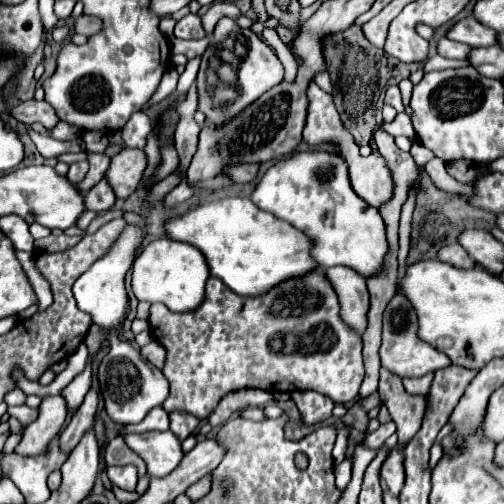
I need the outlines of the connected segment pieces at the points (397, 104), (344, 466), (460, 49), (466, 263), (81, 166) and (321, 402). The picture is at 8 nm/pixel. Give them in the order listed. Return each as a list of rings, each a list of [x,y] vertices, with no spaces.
[[[390,86],[390,88],[388,88],[384,102],[390,104],[390,106],[394,106],[398,112],[404,112],[404,104],[402,104],[402,98],[400,98],[400,90],[398,90],[398,86]]]
[[[348,456],[344,462],[340,462],[334,472],[336,472],[336,484],[338,484],[338,488],[346,488],[348,482],[350,482],[350,478],[352,478],[352,458]]]
[[[440,38],[438,40],[438,54],[444,58],[456,58],[456,60],[464,60],[468,56],[468,46],[460,44],[460,42],[452,42],[448,38]]]
[[[446,244],[444,248],[440,248],[438,260],[448,262],[456,268],[474,268],[476,262],[466,254],[466,250],[460,244]]]
[[[76,162],[76,164],[70,164],[70,170],[68,170],[68,180],[72,180],[72,184],[80,182],[88,172],[88,162]]]
[[[310,390],[310,392],[292,392],[292,400],[296,402],[302,414],[302,422],[306,424],[318,424],[332,416],[334,402],[328,396]]]

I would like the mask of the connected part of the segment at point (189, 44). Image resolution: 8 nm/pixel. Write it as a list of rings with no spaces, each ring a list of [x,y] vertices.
[[[202,38],[202,40],[172,40],[172,52],[174,54],[186,54],[188,58],[192,56],[200,56],[204,54],[204,50],[208,48],[210,44],[210,38]]]

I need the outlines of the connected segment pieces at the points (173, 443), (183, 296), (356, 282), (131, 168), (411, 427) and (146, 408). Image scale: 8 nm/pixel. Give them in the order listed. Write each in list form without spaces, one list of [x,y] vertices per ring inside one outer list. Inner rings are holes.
[[[144,432],[144,434],[122,434],[124,442],[136,452],[148,466],[150,476],[170,474],[182,460],[184,452],[180,440],[170,432]]]
[[[160,238],[150,242],[136,256],[132,264],[132,292],[138,300],[160,302],[172,312],[192,312],[204,300],[204,284],[208,280],[208,264],[196,248],[184,242],[174,242],[170,238]]]
[[[334,266],[326,270],[332,288],[338,294],[342,306],[342,318],[348,322],[358,334],[364,332],[366,314],[368,314],[368,290],[364,278],[356,270],[348,270],[344,266]]]
[[[124,148],[120,154],[116,154],[104,174],[104,180],[110,184],[114,194],[118,198],[128,198],[132,192],[136,192],[142,172],[146,168],[146,156],[142,150]]]
[[[386,368],[380,370],[380,400],[388,408],[392,420],[398,428],[398,442],[406,444],[412,436],[420,430],[424,412],[426,412],[426,396],[412,396],[404,390],[402,378],[388,372]]]
[[[118,338],[110,342],[110,352],[102,358],[102,364],[98,368],[98,380],[100,392],[106,402],[106,412],[112,420],[120,424],[138,424],[152,408],[162,406],[168,396],[168,380],[164,378],[164,374],[156,374],[156,368],[144,362],[138,348]]]

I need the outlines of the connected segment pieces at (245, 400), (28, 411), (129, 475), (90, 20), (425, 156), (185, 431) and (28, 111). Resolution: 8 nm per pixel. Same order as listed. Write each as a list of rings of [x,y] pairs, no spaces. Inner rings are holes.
[[[238,390],[238,392],[232,392],[228,396],[224,396],[220,400],[220,404],[214,408],[214,412],[206,418],[206,422],[210,426],[222,426],[230,416],[238,414],[240,410],[244,408],[250,408],[250,406],[266,406],[268,402],[274,400],[274,394],[266,392],[266,390]]]
[[[18,406],[18,408],[8,408],[8,414],[10,416],[16,416],[22,424],[28,424],[32,422],[38,414],[36,414],[36,408],[28,408],[28,406]]]
[[[108,466],[108,478],[124,490],[134,490],[138,482],[136,466]]]
[[[78,16],[72,24],[74,32],[76,34],[84,34],[84,36],[94,36],[96,32],[100,32],[102,28],[102,20],[100,18],[94,18],[94,16]]]
[[[414,140],[412,148],[410,148],[410,154],[412,154],[412,158],[414,158],[414,162],[416,162],[418,166],[424,166],[428,160],[434,158],[434,154],[428,152],[428,148],[424,148],[418,140]]]
[[[172,412],[170,414],[170,430],[180,438],[188,438],[196,428],[198,428],[200,420],[188,412]]]
[[[26,100],[18,106],[11,107],[9,112],[18,122],[24,124],[32,124],[32,122],[40,122],[48,132],[58,124],[58,116],[56,110],[46,102],[46,100]]]

